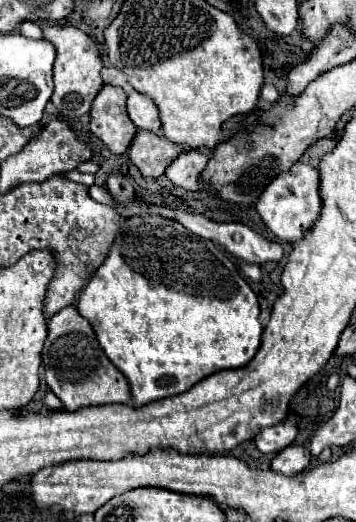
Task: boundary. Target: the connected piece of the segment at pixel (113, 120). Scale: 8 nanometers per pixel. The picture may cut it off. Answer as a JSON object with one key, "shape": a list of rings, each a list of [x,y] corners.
{"shape":[[[104,84],[92,102],[90,130],[110,148],[112,154],[124,154],[136,134],[136,126],[126,114],[126,92]]]}

